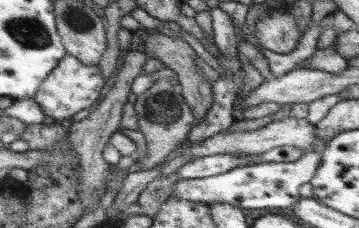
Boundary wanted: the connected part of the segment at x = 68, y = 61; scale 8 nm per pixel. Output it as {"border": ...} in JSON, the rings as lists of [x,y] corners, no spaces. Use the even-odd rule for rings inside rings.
{"border":[[[65,54],[49,72],[35,92],[34,102],[41,108],[47,120],[55,123],[68,123],[70,118],[90,105],[95,105],[103,89],[104,78],[96,65],[85,65],[72,55]]]}

